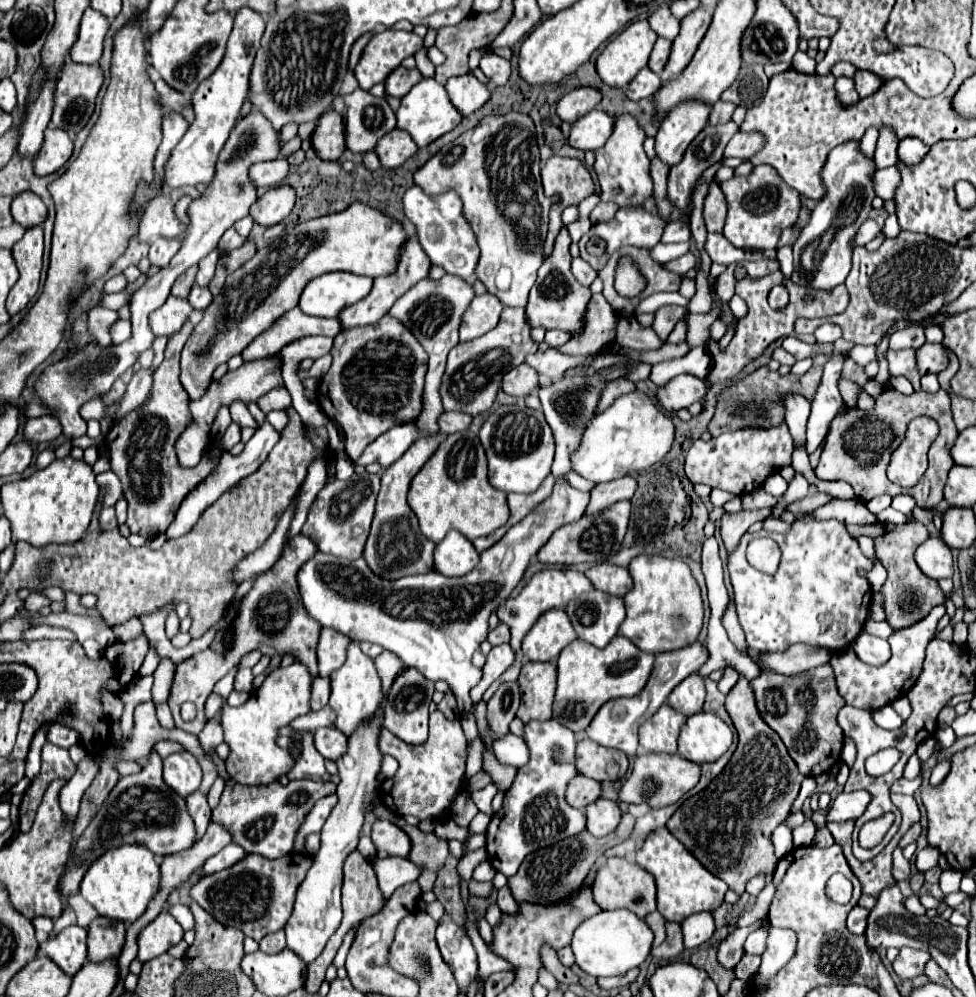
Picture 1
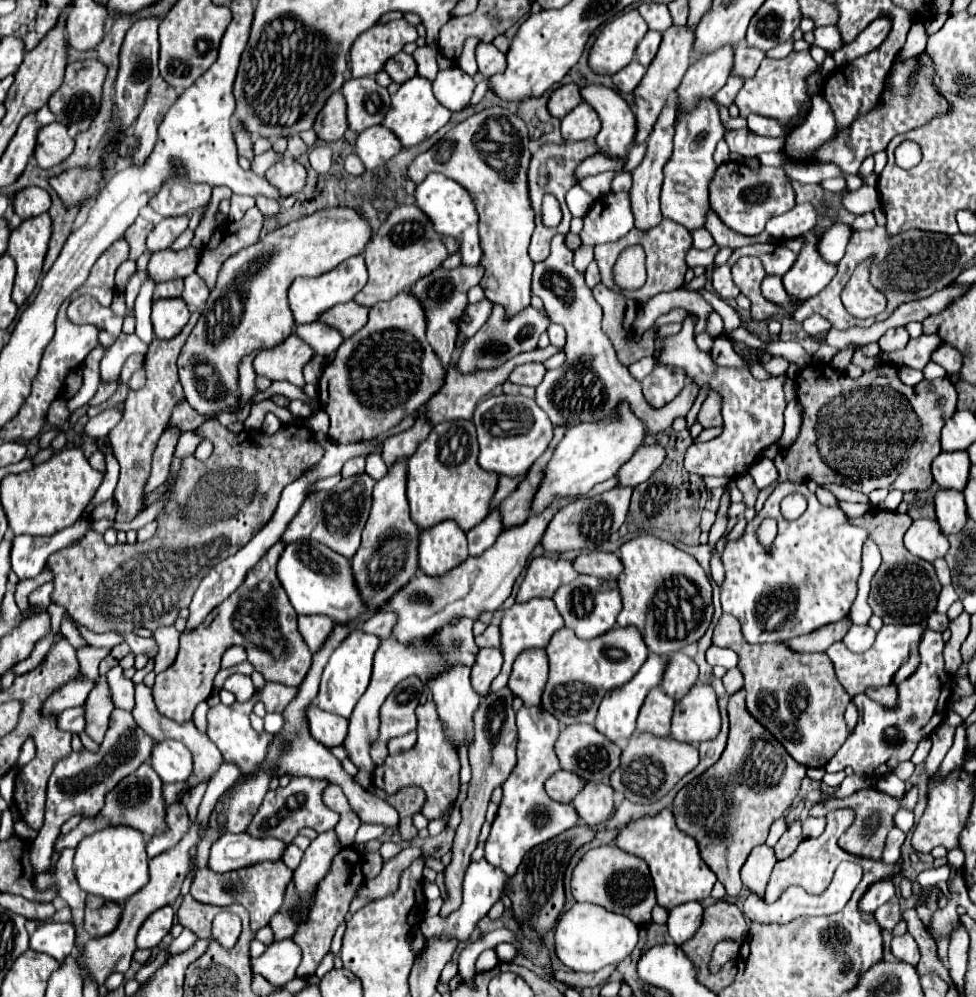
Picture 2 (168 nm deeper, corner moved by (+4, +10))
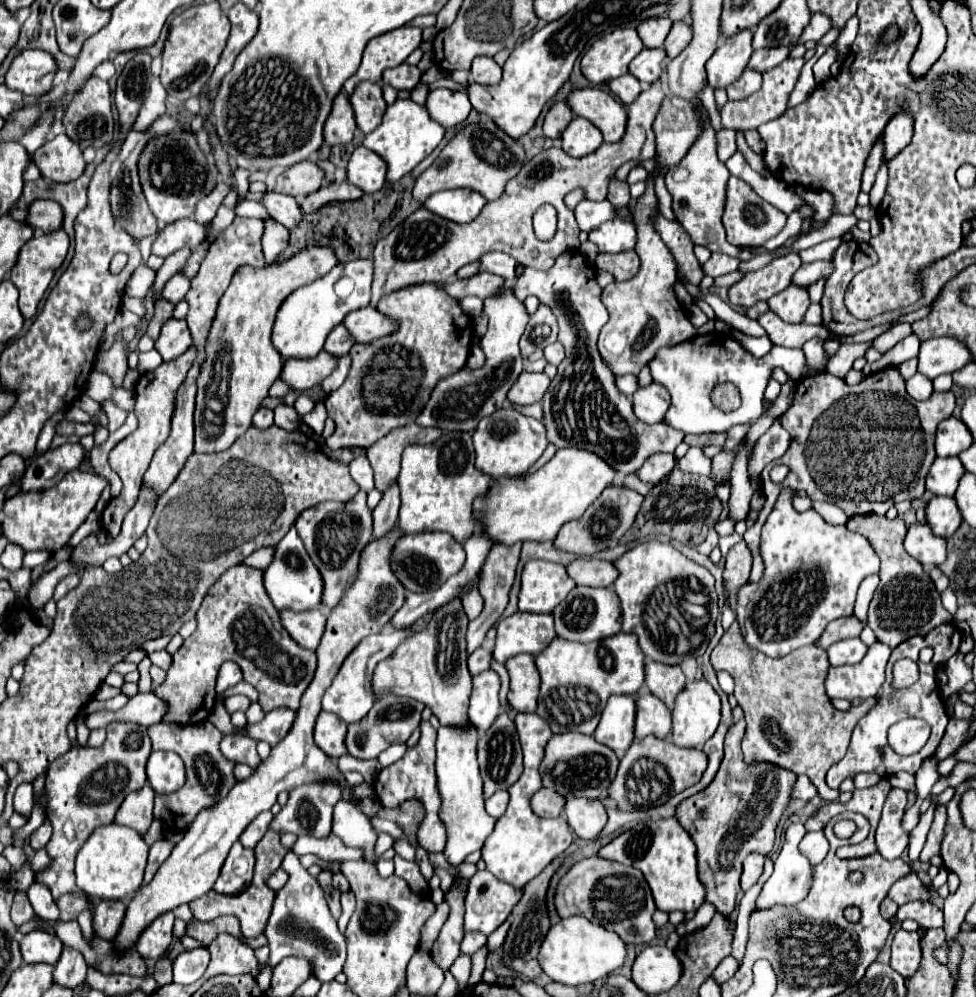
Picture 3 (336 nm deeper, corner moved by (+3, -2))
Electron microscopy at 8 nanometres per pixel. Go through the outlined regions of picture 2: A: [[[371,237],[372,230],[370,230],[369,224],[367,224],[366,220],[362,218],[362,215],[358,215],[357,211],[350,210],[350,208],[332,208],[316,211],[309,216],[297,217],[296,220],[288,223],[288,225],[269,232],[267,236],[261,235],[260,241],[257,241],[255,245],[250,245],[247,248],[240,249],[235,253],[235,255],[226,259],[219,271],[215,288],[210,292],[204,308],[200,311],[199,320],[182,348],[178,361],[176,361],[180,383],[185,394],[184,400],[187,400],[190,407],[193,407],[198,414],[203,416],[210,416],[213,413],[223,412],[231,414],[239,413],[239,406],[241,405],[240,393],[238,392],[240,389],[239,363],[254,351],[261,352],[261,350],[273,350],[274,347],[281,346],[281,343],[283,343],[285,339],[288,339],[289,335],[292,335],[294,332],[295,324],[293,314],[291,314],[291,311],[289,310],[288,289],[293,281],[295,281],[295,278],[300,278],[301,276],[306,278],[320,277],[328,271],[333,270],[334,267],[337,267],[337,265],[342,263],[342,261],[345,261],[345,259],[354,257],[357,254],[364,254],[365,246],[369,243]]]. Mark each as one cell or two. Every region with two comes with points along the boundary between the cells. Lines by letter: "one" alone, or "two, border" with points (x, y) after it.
A: one

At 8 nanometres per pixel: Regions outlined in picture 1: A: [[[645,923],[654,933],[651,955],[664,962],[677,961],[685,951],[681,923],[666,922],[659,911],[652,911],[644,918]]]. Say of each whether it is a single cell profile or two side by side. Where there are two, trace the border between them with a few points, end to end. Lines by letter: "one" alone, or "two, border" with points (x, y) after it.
A: two, border (666, 922), (664, 925), (666, 937), (661, 944), (653, 947)

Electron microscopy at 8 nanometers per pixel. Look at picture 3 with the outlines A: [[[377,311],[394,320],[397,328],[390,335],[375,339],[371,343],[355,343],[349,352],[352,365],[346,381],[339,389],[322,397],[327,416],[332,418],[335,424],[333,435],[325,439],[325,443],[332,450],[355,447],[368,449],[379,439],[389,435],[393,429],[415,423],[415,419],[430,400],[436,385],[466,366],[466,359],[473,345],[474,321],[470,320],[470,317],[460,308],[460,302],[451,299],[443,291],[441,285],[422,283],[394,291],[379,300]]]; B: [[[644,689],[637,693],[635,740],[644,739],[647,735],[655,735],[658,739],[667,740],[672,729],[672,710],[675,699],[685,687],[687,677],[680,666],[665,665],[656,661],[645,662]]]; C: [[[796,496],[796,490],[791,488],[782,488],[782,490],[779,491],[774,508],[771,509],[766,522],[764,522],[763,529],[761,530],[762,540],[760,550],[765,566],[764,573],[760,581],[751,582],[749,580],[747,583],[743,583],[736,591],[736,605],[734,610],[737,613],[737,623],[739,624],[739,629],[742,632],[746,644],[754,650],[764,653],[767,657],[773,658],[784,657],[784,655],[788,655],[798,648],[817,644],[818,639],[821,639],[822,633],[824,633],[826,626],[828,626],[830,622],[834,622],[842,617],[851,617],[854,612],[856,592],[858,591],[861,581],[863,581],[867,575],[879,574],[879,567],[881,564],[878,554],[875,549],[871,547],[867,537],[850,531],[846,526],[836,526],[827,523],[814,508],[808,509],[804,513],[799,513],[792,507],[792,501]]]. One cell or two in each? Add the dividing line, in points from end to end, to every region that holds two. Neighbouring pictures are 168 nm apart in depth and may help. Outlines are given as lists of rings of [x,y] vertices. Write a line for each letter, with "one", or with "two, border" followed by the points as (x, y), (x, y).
A: one
B: two, border (645, 690), (655, 694), (671, 710)
C: one

